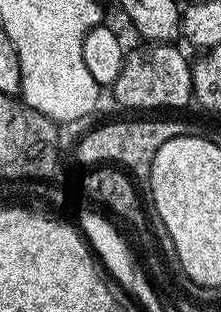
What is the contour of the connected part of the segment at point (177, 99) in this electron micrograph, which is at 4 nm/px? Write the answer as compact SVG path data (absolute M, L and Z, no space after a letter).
M141 44L138 50L130 49L125 55L123 72L119 72L119 80L111 88L111 94L117 97L121 106L126 106L133 112L161 112L165 110L177 110L188 102L194 101L193 96L193 68L190 59L185 59L185 54L173 44Z

